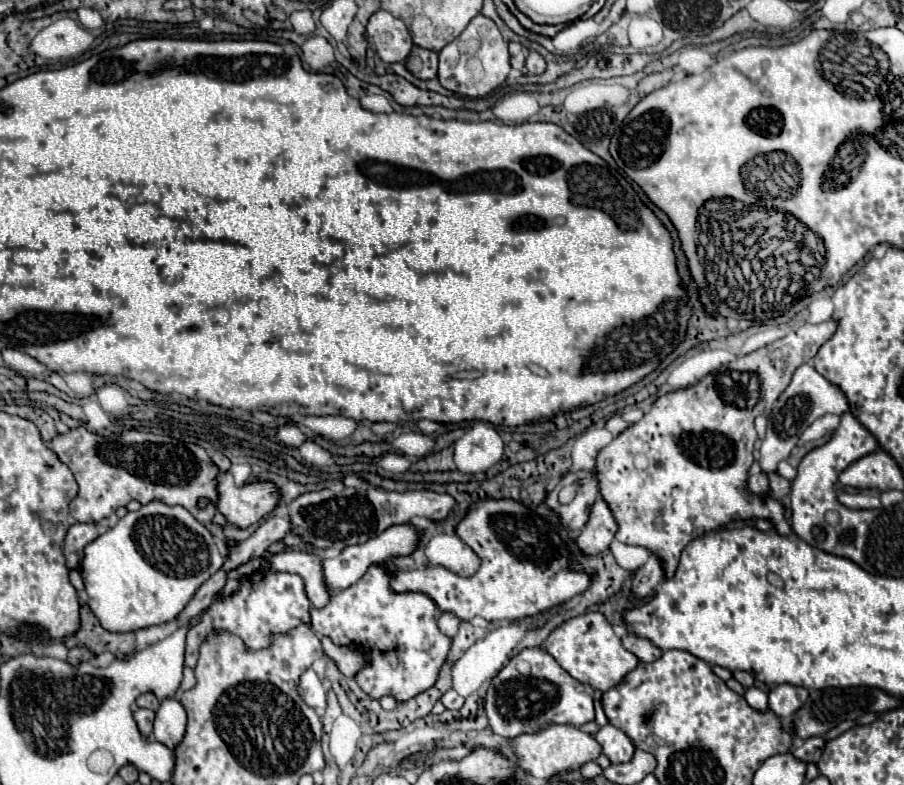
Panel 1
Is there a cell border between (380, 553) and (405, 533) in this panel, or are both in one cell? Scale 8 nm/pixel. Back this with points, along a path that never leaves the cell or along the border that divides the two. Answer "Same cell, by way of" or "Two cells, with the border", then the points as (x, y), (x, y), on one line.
Same cell, by way of (388, 537)

